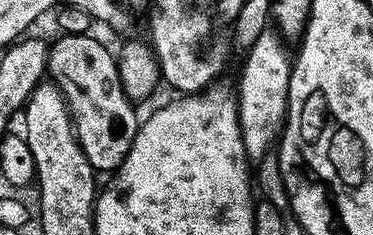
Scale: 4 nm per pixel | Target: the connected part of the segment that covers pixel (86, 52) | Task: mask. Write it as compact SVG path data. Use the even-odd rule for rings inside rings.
M67 34L59 37L61 40L54 43L48 49L48 67L47 75L53 84L60 88L61 94L67 104L68 113L72 119L72 127L75 128L76 140L81 149L85 152L86 158L92 169L97 173L108 172L115 173L120 167L130 146L136 137L138 119L133 101L128 99L124 92L124 87L120 81L120 69L115 55L108 53L108 48L100 40L95 40L92 34L82 36L69 36Z

